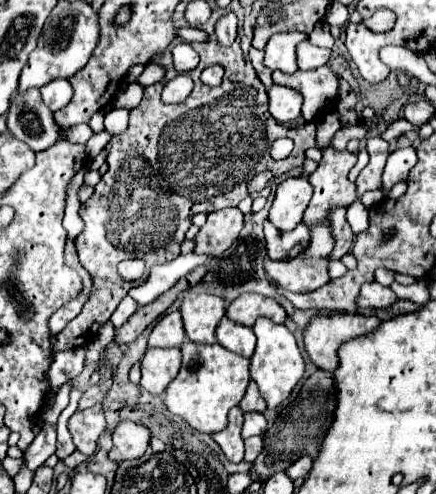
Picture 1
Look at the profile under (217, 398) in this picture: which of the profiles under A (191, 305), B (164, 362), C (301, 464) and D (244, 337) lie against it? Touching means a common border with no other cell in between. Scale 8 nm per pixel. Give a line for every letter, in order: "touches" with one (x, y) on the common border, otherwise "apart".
A: touches (200, 342)
B: touches (177, 372)
C: apart
D: touches (233, 351)

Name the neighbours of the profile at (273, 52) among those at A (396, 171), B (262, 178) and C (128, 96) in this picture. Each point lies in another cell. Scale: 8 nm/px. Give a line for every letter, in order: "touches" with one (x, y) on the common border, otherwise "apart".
A: apart
B: apart
C: apart

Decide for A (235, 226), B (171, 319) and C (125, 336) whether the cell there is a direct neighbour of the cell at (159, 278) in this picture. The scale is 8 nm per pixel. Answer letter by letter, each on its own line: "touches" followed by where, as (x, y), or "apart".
A: touches (204, 254)
B: apart
C: touches (173, 284)

